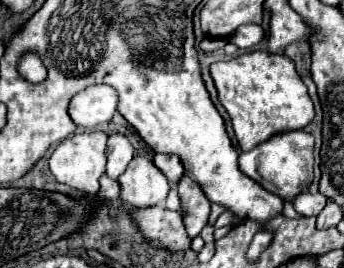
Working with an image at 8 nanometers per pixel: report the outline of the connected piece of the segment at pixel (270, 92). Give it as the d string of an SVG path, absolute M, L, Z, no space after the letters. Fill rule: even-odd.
M253 51L231 61L213 63L209 71L215 81L219 101L231 117L241 151L251 151L277 133L305 129L313 121L315 111L307 95L307 87L297 75L295 63L287 55Z

